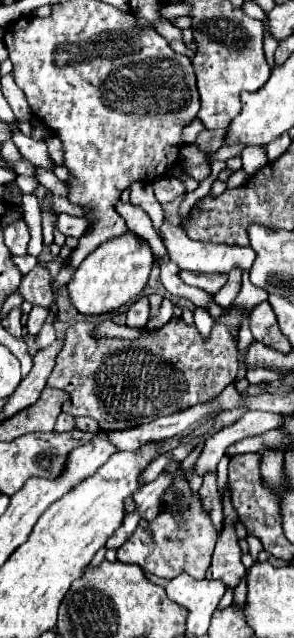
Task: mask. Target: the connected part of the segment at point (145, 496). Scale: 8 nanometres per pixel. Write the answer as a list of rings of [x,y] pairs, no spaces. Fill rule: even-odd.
[[[161,473],[155,481],[147,483],[145,487],[141,487],[135,495],[135,511],[133,513],[125,513],[125,525],[121,525],[121,529],[117,529],[117,533],[113,533],[113,537],[109,537],[109,541],[105,543],[107,549],[119,549],[127,537],[135,531],[135,527],[139,525],[141,519],[153,521],[157,517],[157,513],[161,511],[161,495],[165,493],[165,489],[169,489],[173,485],[171,475],[167,477],[167,473]]]

